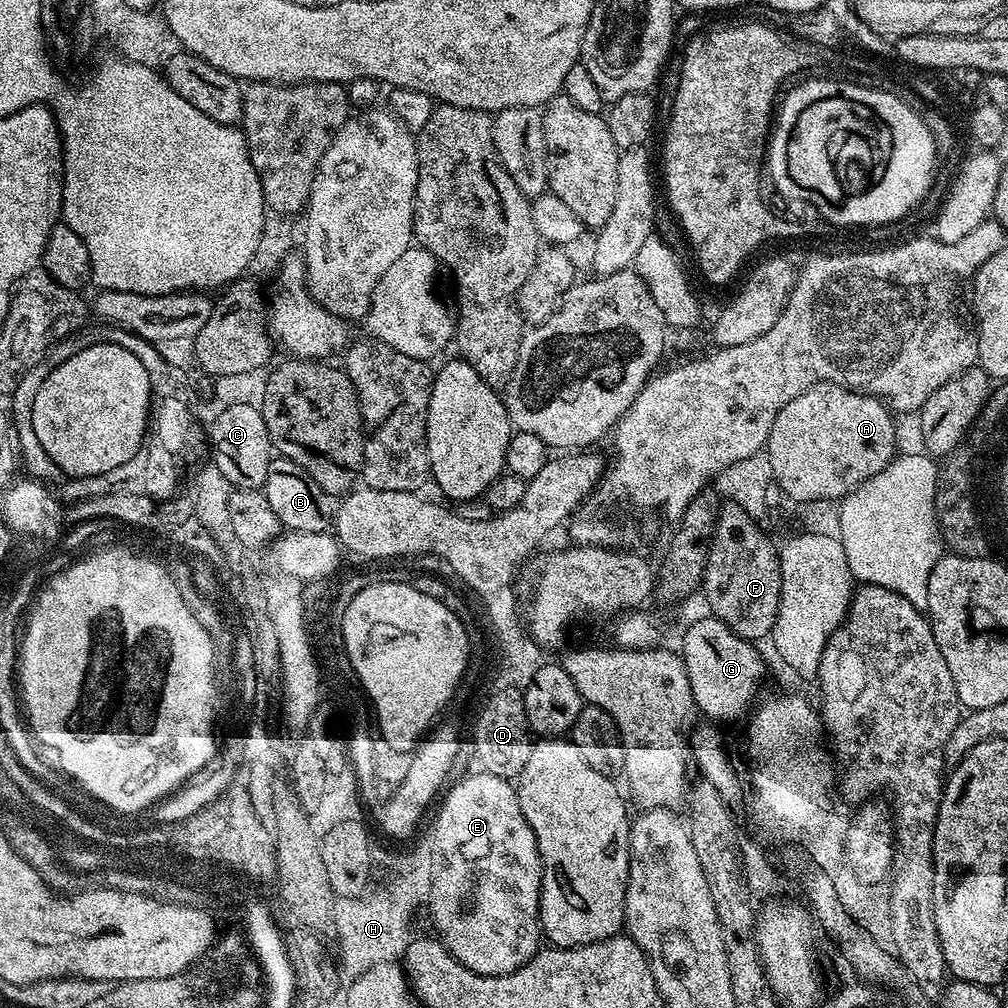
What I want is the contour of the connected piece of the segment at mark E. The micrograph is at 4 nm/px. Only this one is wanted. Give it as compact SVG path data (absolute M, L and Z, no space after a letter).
M476 770L473 776L454 784L447 789L448 797L446 792L439 805L444 816L435 813L440 819L440 828L436 828L436 852L440 852L440 858L426 897L428 912L432 915L433 926L440 931L440 943L458 962L462 962L462 966L483 976L509 976L542 948L540 887L544 864L540 860L538 842L522 814L513 781Z

